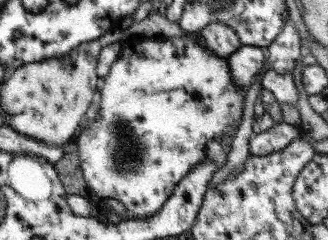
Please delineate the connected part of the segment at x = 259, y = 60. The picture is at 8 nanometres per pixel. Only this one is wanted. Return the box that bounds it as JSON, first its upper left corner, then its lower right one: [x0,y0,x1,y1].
[227,45,267,91]

